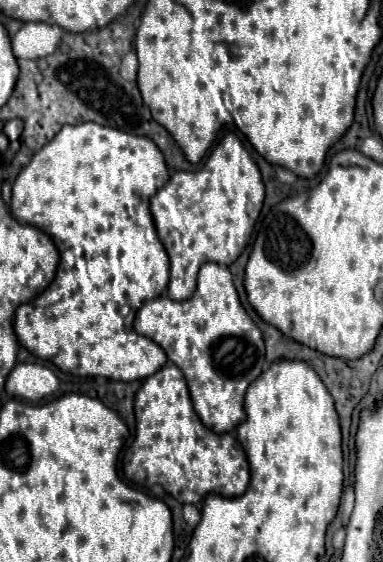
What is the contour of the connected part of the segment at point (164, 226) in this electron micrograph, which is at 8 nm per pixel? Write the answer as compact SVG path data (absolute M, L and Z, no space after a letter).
M226 134L220 140L220 144L214 148L214 152L210 154L200 172L176 172L166 182L166 186L162 186L150 198L154 226L170 258L168 296L172 300L188 300L194 294L196 276L202 264L216 262L230 266L232 262L236 262L236 258L244 252L244 248L250 242L254 224L262 210L262 202L264 202L264 184L260 178L260 170L236 134Z

